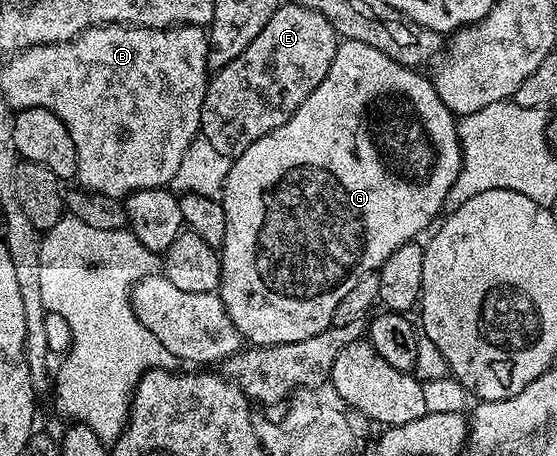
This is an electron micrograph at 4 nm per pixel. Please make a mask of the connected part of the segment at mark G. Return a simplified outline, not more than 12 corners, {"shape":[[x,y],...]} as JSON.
{"shape":[[344,39],[232,159],[222,305],[302,341],[459,174],[431,78]]}

